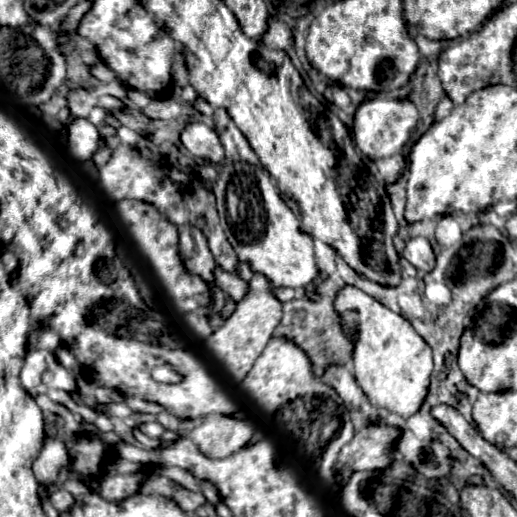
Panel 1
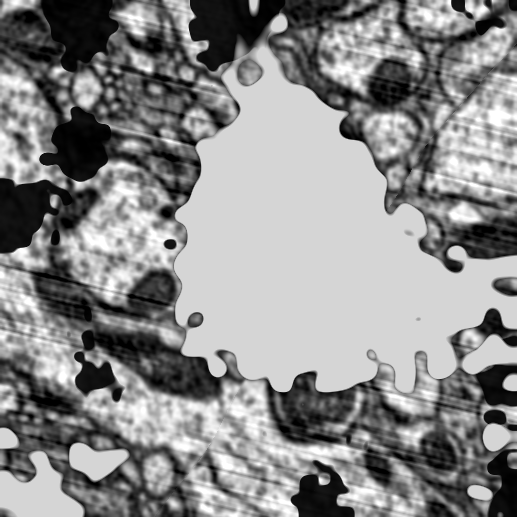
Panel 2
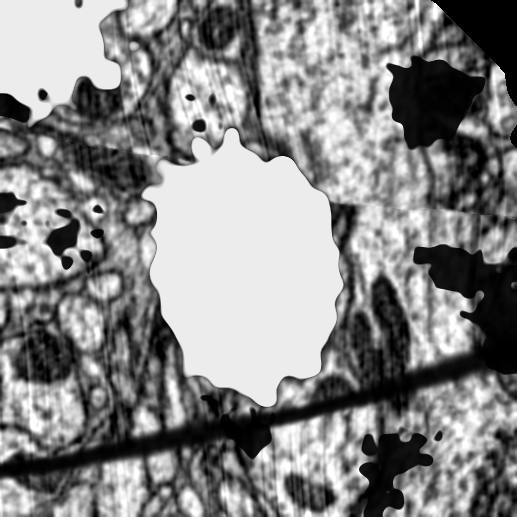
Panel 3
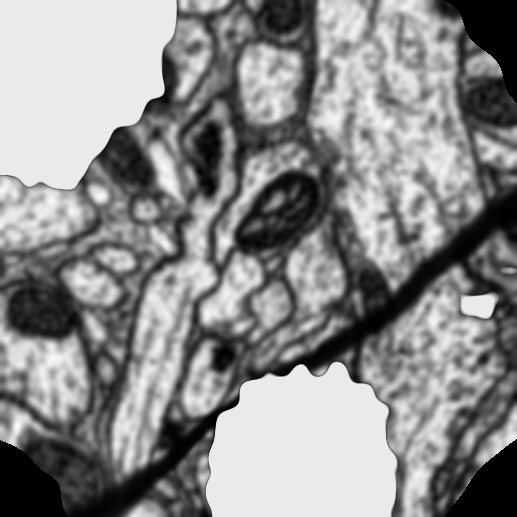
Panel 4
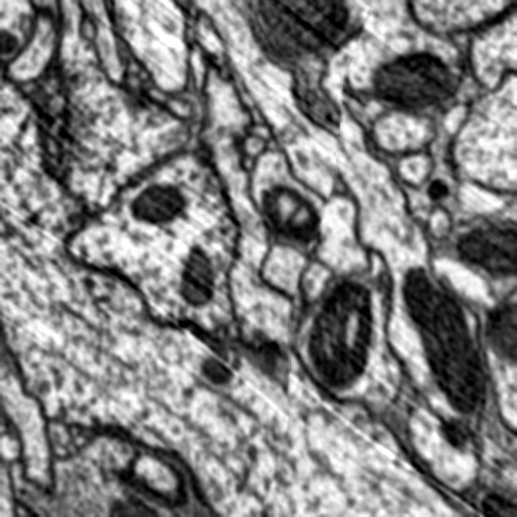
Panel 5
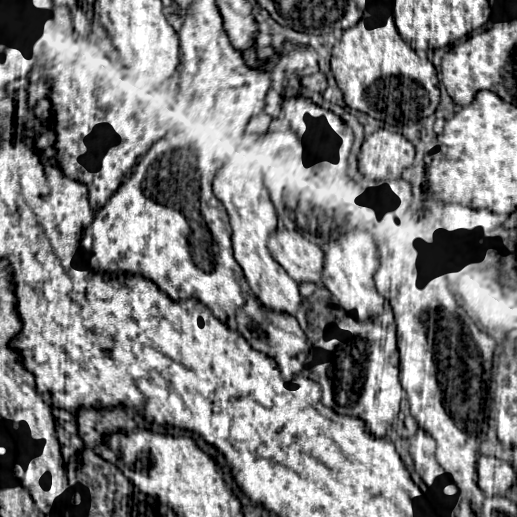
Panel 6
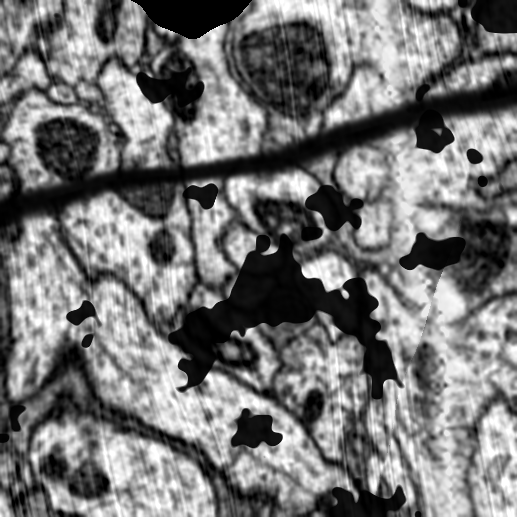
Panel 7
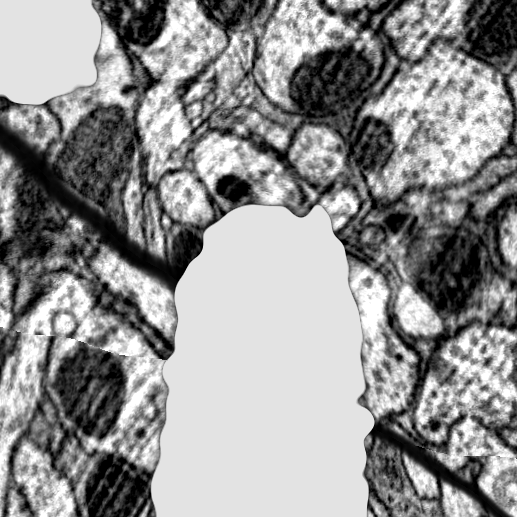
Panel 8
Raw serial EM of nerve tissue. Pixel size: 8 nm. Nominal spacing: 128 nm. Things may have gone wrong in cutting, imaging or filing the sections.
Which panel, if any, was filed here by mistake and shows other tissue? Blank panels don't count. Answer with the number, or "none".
none

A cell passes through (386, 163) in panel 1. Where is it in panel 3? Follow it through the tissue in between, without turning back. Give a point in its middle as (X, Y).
(102, 287)

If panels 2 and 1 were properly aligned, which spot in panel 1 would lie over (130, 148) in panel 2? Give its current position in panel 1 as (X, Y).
(135, 169)

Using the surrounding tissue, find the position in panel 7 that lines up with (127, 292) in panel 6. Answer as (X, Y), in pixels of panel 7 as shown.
(92, 280)

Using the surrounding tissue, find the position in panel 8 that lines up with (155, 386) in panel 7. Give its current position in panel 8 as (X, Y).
(146, 304)

